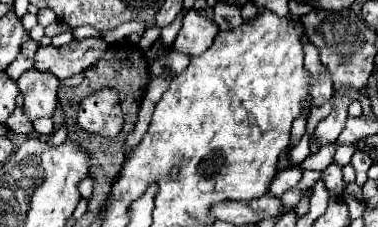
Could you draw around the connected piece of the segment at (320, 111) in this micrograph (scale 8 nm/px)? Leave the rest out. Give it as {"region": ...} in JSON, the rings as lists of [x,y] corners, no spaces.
{"region":[[[331,98],[323,106],[313,106],[311,108],[311,113],[306,124],[306,134],[310,135],[313,133],[317,124],[329,115],[333,106],[335,106],[335,98]]]}

